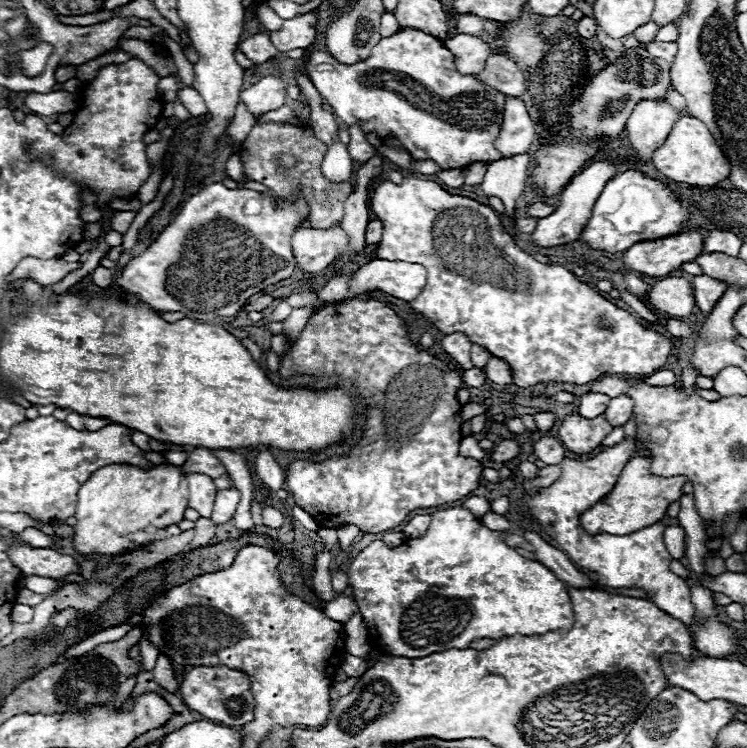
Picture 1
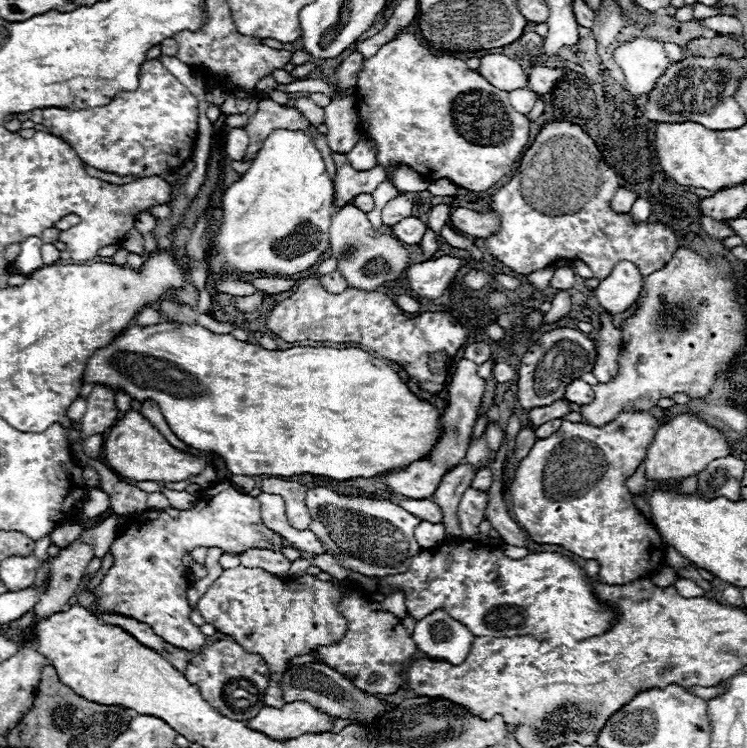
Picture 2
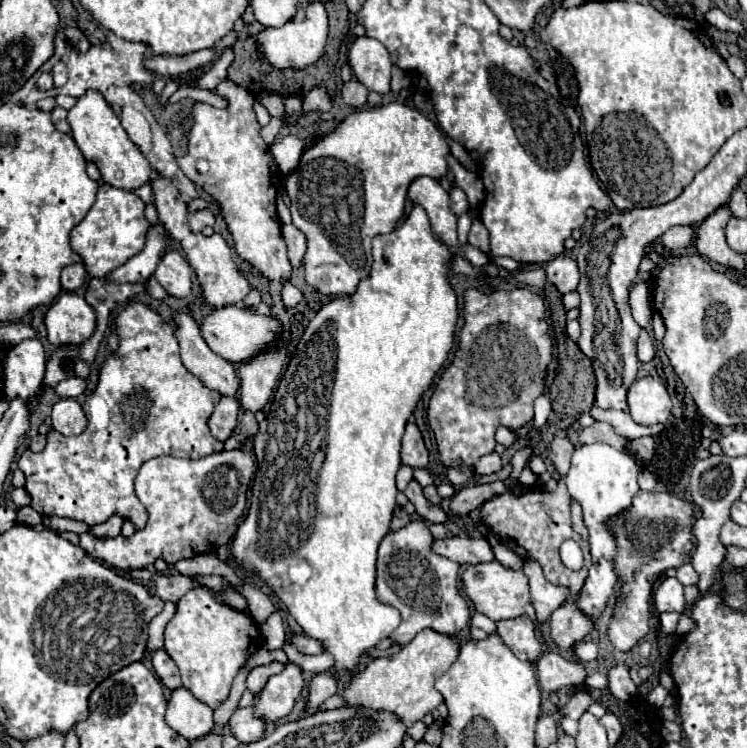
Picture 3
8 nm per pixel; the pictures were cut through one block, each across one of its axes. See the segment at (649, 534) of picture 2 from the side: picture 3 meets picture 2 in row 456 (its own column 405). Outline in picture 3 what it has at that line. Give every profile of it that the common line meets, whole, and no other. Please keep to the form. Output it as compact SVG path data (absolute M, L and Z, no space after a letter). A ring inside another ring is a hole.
M412 520L400 530L388 532L378 548L376 592L384 604L396 606L402 614L400 626L390 636L402 646L424 628L434 628L442 634L458 634L470 624L470 600L460 594L460 564L436 554L432 544L434 536L428 524Z

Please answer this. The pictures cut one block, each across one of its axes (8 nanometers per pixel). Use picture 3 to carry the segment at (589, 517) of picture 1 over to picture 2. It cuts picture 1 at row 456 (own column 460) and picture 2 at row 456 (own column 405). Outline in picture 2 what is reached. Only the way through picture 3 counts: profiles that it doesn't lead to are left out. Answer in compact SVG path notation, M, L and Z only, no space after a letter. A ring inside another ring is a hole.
M676 414L656 430L656 438L644 458L646 478L656 480L660 484L676 484L692 474L698 474L712 460L728 456L728 452L730 444L718 428L706 424L696 414Z

